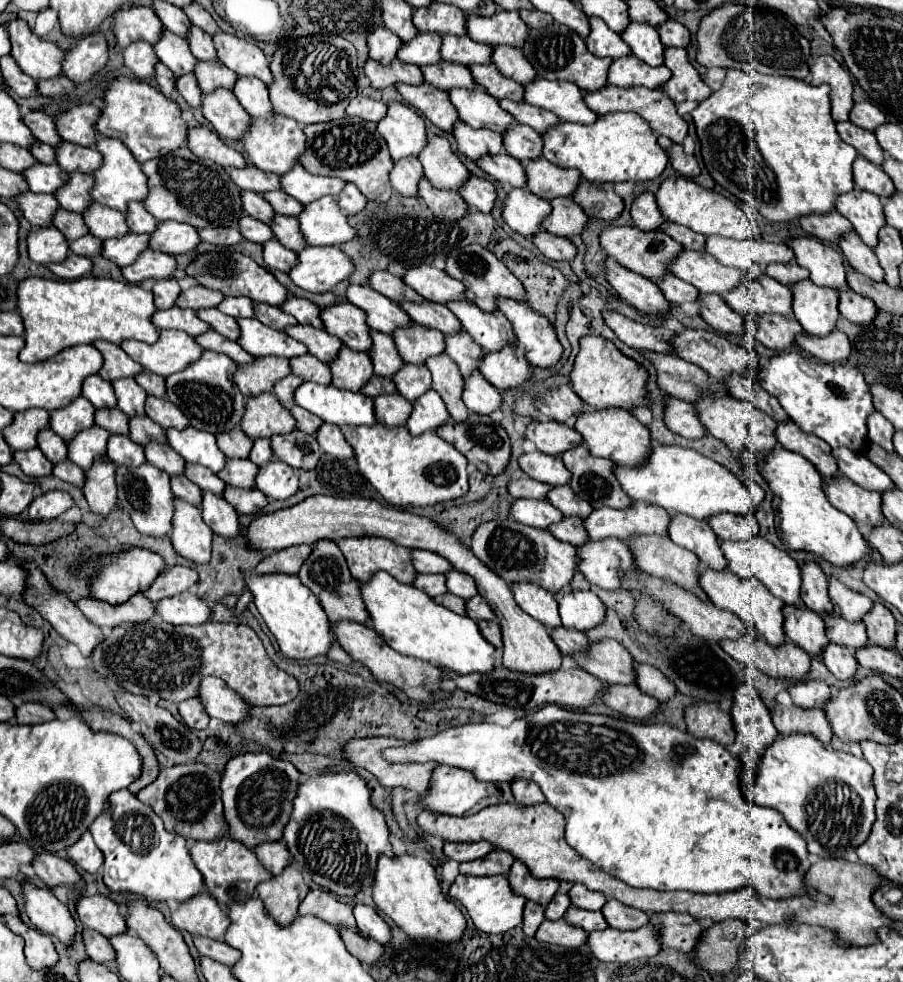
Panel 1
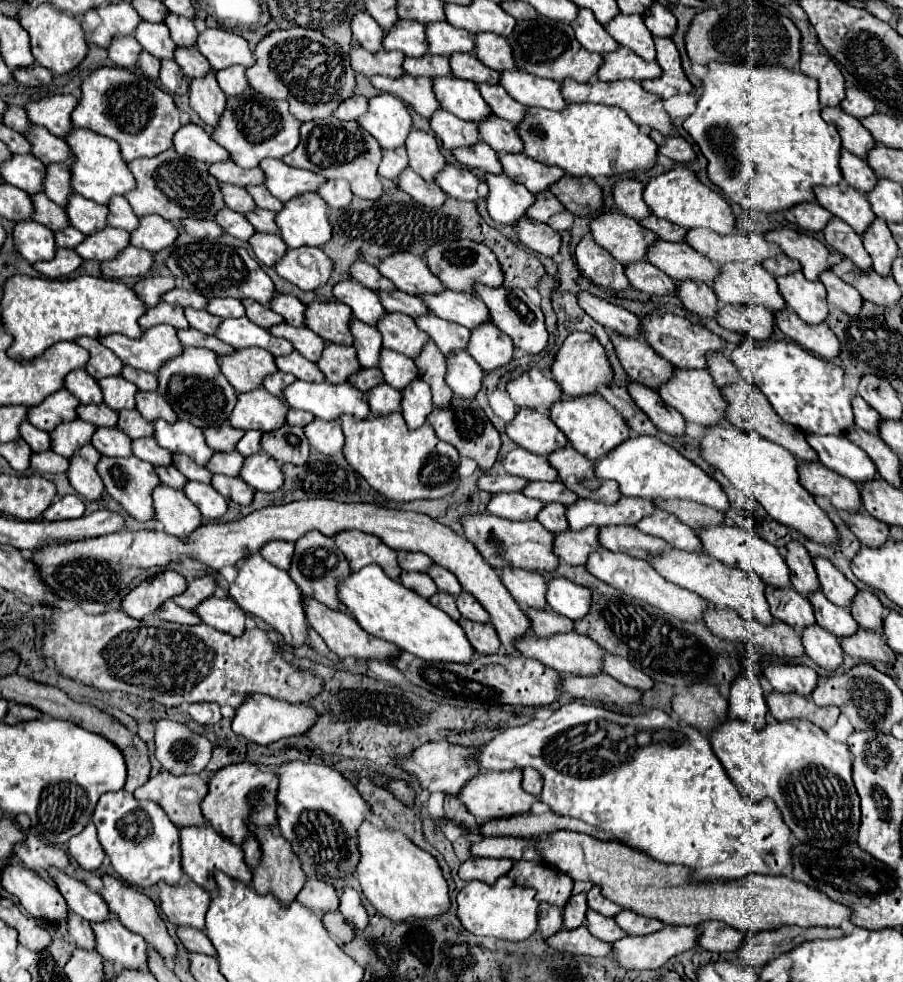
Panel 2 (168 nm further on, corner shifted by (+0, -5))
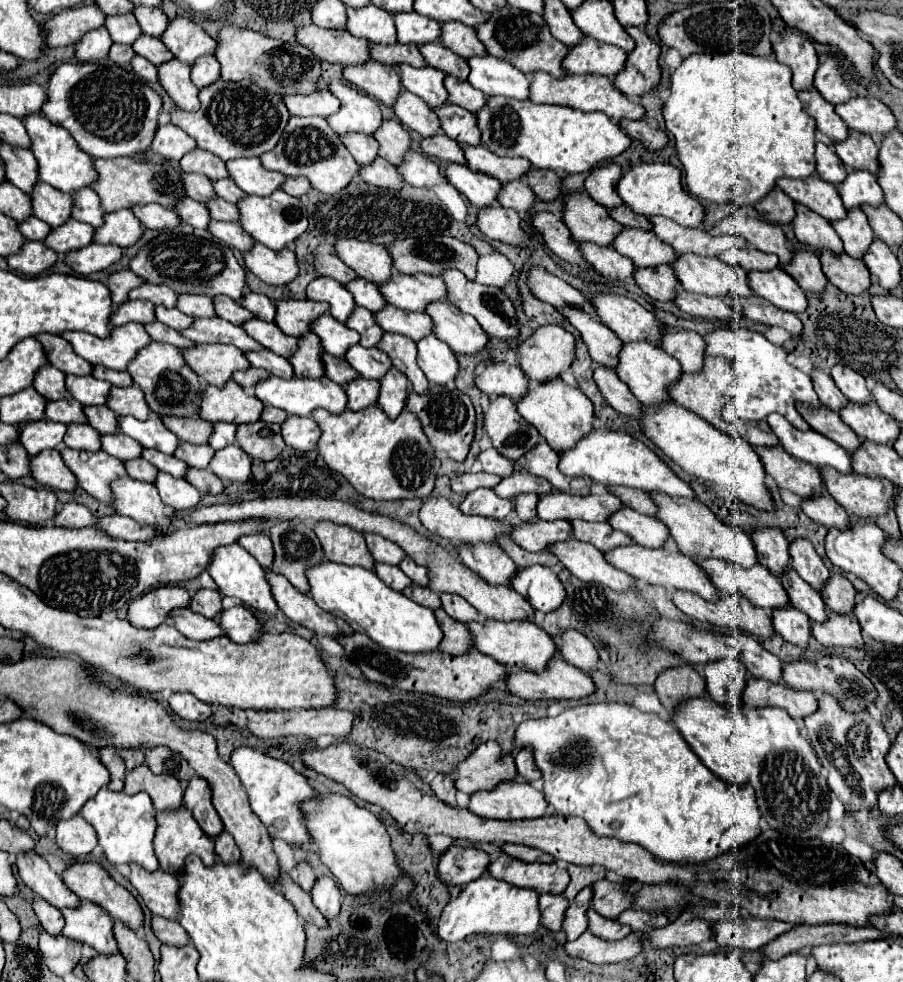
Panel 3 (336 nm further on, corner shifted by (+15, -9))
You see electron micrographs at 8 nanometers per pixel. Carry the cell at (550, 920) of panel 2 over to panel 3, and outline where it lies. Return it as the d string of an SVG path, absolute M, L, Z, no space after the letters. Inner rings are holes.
M542 894L540 896L540 912L542 912L542 924L550 928L552 932L562 930L564 912L570 906L568 898L564 894Z

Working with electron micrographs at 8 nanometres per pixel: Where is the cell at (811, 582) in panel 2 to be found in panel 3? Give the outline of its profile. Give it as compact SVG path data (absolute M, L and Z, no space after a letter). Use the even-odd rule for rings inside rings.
M756 528L750 534L750 538L756 546L758 562L762 566L766 566L770 572L774 572L776 576L780 576L790 564L788 540L782 534L782 530L778 530L778 528Z

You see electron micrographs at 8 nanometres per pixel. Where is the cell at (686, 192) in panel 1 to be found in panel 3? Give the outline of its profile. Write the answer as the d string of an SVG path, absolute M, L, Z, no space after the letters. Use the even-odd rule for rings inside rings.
M642 162L630 166L630 170L622 172L620 184L616 186L620 198L624 200L626 206L630 206L634 212L642 216L666 216L680 226L696 228L702 226L704 222L704 208L696 198L692 198L684 188L682 188L682 176L680 170L672 164L658 164L658 162Z

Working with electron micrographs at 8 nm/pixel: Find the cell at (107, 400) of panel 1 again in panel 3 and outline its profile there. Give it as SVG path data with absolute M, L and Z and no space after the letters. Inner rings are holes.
M44 364L44 368L36 372L32 384L34 384L34 390L46 400L60 400L68 396L68 390L64 384L64 372L60 372L58 368L52 368L50 364Z

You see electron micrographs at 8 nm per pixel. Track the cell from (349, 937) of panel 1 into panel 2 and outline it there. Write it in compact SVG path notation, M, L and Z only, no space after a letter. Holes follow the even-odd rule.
M327 912L327 916L323 916L323 924L339 946L349 944L355 938L355 926L351 922L343 920L343 916L339 912Z

